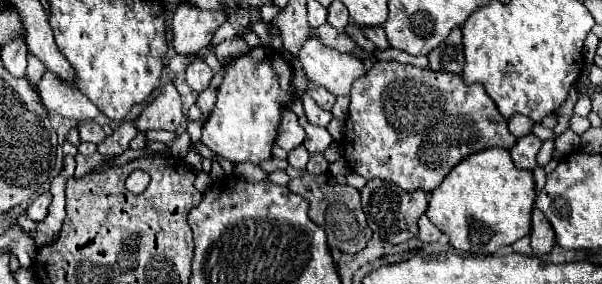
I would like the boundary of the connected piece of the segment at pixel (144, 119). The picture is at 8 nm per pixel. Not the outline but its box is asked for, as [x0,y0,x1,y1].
[134,84,182,132]

